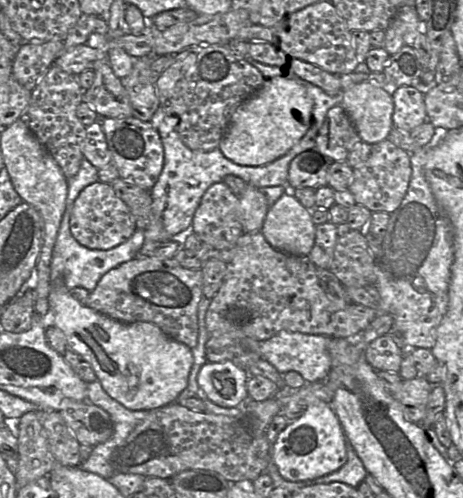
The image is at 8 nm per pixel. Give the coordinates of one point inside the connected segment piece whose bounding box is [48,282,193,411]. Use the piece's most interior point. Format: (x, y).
(139, 366)

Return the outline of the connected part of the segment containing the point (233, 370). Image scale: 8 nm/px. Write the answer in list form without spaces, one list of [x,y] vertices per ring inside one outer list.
[[[207,361],[199,370],[197,383],[200,392],[213,403],[232,408],[248,396],[246,384],[249,373],[231,361]]]

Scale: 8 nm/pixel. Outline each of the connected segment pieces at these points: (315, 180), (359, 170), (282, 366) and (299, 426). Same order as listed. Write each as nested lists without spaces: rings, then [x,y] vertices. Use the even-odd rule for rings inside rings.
[[[316,149],[298,154],[290,163],[287,189],[312,188],[328,185],[327,173],[330,160]]]
[[[388,139],[372,144],[369,157],[360,167],[354,168],[348,187],[356,204],[367,207],[371,212],[394,212],[409,187],[412,174],[410,155]]]
[[[282,330],[271,338],[261,341],[262,358],[272,364],[282,375],[296,371],[306,383],[324,379],[331,369],[329,345],[332,337],[319,334],[304,334]]]
[[[322,401],[316,402],[280,432],[272,445],[272,461],[280,475],[288,481],[313,481],[345,465],[346,440],[347,437],[331,405]]]

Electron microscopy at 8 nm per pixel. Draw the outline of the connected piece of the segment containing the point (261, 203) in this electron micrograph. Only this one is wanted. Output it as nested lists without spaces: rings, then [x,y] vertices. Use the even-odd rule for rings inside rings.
[[[248,185],[240,198],[241,224],[245,232],[259,232],[270,208],[260,188]]]

